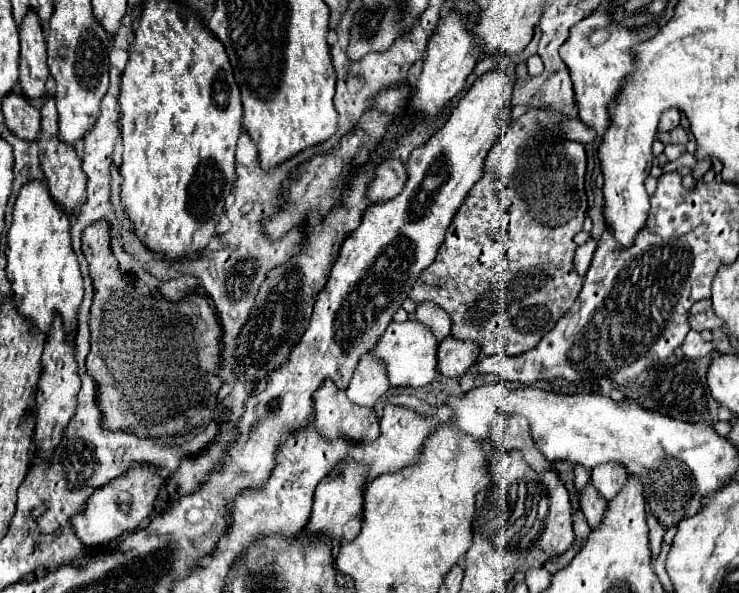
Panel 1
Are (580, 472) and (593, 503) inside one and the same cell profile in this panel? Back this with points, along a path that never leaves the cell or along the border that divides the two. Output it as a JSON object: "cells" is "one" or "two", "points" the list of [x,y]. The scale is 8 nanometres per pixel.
{"cells":"two","points":[[578,495],[584,489],[584,486],[587,486],[587,483],[590,480]]}

